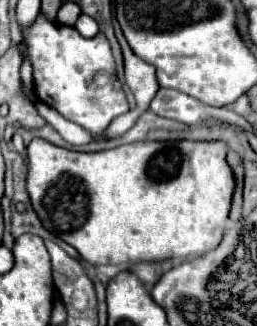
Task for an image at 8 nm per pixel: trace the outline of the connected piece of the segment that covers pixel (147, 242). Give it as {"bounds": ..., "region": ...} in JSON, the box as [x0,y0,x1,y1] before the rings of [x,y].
{"bounds":[27,137,235,265],"region":[[[35,137],[27,145],[27,155],[27,191],[39,219],[93,265],[193,257],[221,243],[235,193],[235,175],[227,163],[225,141],[137,141],[107,151],[81,153]]]}

